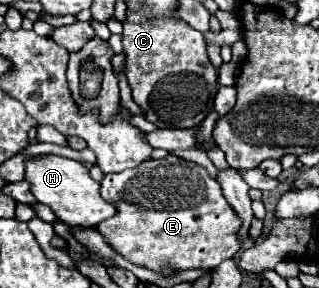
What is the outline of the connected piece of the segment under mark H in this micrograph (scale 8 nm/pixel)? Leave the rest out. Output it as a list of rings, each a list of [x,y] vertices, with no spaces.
[[[39,156],[27,162],[27,176],[25,180],[31,182],[31,190],[39,202],[49,206],[55,216],[67,226],[79,228],[95,228],[99,222],[117,214],[117,208],[103,200],[99,194],[99,182],[89,176],[89,170],[77,162],[63,156]]]

